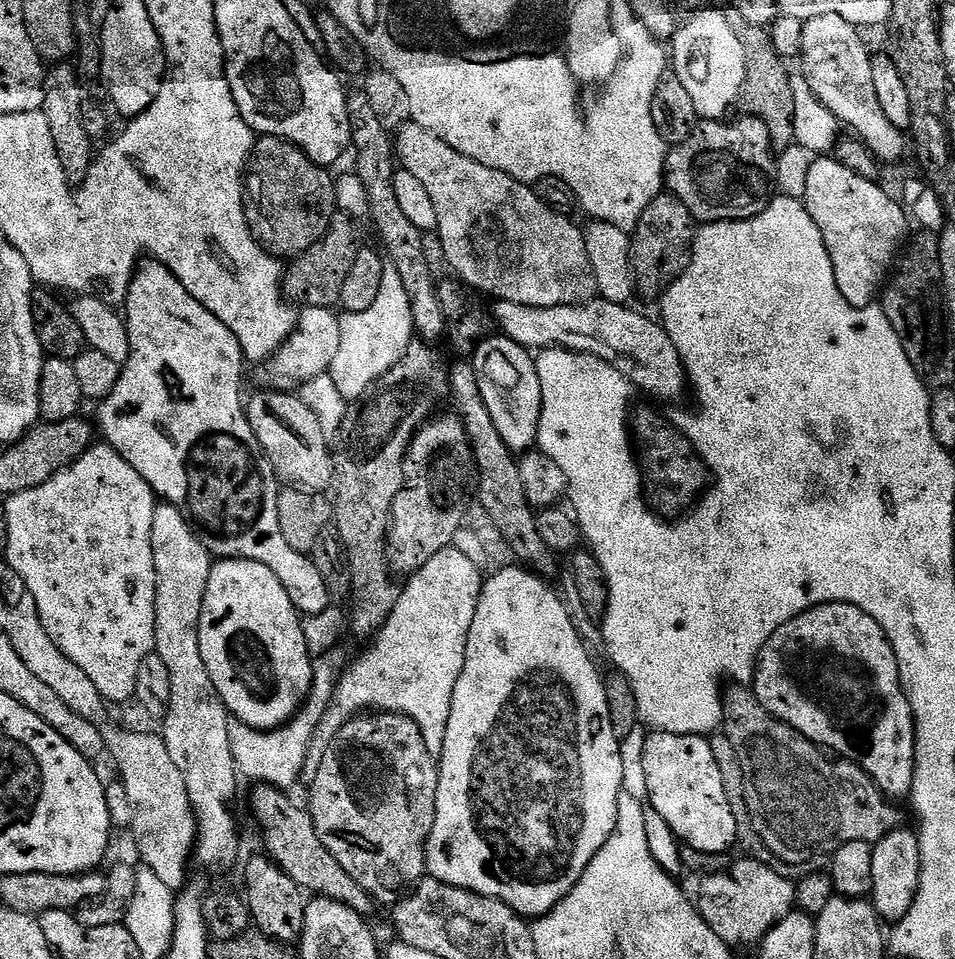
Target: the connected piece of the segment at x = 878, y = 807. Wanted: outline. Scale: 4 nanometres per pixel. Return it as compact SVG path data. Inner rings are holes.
M732 686L729 692L727 689L723 693L722 699L722 732L730 738L730 746L734 746L738 762L742 762L747 819L752 819L761 842L778 859L785 860L788 864L804 864L823 852L835 852L846 842L878 841L901 823L900 812L892 805L895 803L886 799L883 790L873 782L871 776L866 775L857 764L843 758L837 759L837 764L832 768L831 762L827 760L829 757L820 745L810 742L801 732L768 713L751 687ZM815 776L820 779L820 800L812 800L808 804L808 780L814 779Z

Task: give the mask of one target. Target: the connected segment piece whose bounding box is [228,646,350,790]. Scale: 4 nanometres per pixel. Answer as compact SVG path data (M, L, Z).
M341 646L319 653L312 665L312 689L308 691L304 705L287 724L283 724L280 728L273 728L271 732L259 732L257 728L246 726L238 719L229 719L230 750L234 754L239 775L243 779L245 776L256 784L269 784L285 790L297 787L300 772L306 762L306 750L310 750L310 742L314 738L314 730L318 730L318 722L322 722L322 714L326 714L334 698L334 690L349 664L350 655L348 656L347 650Z

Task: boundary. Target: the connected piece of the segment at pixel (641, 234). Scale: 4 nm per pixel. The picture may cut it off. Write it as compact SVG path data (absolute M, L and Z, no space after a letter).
M671 194L657 196L640 216L640 223L630 236L632 270L639 291L659 293L666 284L664 272L669 272L672 278L682 275L692 261L693 239L694 221L690 210Z

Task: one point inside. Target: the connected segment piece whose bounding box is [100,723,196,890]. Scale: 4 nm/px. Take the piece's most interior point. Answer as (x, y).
(163, 824)

